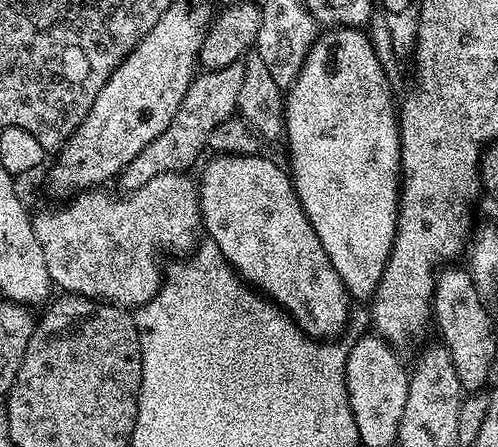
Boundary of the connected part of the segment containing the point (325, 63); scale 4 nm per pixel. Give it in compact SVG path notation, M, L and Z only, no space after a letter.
M338 27L325 30L312 44L298 77L292 82L291 87L287 88L286 94L283 96L283 138L286 142L288 141L289 164L287 163L287 166L290 168L292 184L296 187L300 204L310 221L310 225L314 225L314 233L318 233L318 241L322 241L322 249L326 249L326 257L330 257L330 265L334 265L342 285L353 300L365 299L365 301L368 301L375 295L379 281L382 279L383 270L386 269L386 261L390 257L394 237L396 236L396 215L400 212L402 176L400 174L398 103L397 100L392 100L392 95L394 95L394 89L382 69L382 61L378 61L378 57L374 53L371 38L359 27Z

